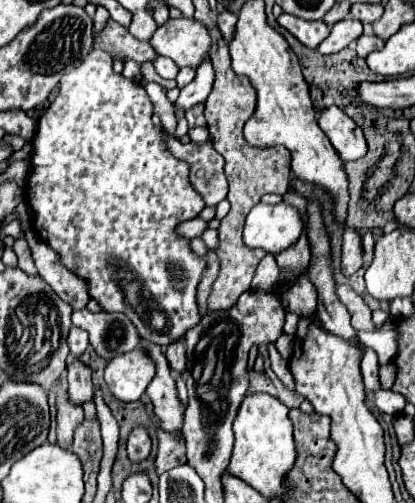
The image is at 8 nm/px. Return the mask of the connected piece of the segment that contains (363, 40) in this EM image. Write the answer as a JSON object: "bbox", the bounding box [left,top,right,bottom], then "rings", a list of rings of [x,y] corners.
{"bbox":[355,34,385,58],"rings":[[[363,34],[363,36],[359,36],[357,38],[357,44],[355,44],[355,50],[357,50],[357,54],[361,56],[361,58],[365,58],[367,54],[371,54],[373,50],[381,50],[385,46],[385,42],[381,40],[381,38],[377,38],[377,36],[367,36],[367,34]]]}

